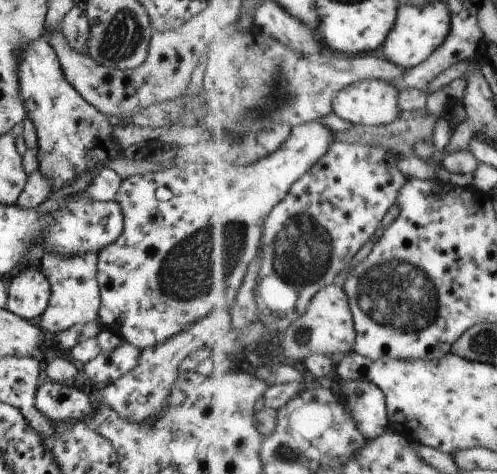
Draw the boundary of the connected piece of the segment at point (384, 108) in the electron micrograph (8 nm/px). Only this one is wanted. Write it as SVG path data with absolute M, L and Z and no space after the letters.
M366 79L338 93L335 112L357 125L381 127L396 122L403 112L401 92L384 79Z

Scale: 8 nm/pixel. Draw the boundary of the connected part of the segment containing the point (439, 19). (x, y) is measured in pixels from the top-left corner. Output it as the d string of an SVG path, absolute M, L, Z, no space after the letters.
M434 1L424 6L402 5L394 30L383 46L388 60L404 68L413 69L425 63L448 39L453 31L453 12L444 1Z

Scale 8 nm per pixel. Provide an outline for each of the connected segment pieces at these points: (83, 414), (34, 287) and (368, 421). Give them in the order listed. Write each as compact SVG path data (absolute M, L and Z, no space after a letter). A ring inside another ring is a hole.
M48 381L36 388L36 408L56 423L84 421L95 413L90 398L70 384Z
M28 263L14 277L7 290L7 305L10 312L27 321L36 322L48 308L51 288L45 274L37 263Z
M368 380L347 381L343 392L346 405L356 418L363 436L372 440L391 429L386 394L375 383Z

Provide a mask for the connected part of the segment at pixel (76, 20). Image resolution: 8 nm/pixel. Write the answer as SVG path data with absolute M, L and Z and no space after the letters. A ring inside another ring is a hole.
M74 5L61 22L61 33L65 35L66 42L76 52L88 55L87 40L90 34L90 23L85 11Z

